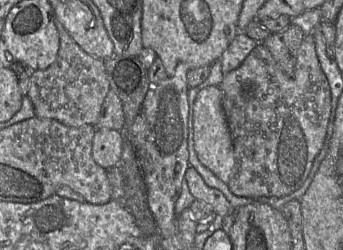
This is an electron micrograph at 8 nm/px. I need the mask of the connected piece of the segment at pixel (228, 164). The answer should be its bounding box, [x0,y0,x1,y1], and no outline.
[192,86,235,184]

